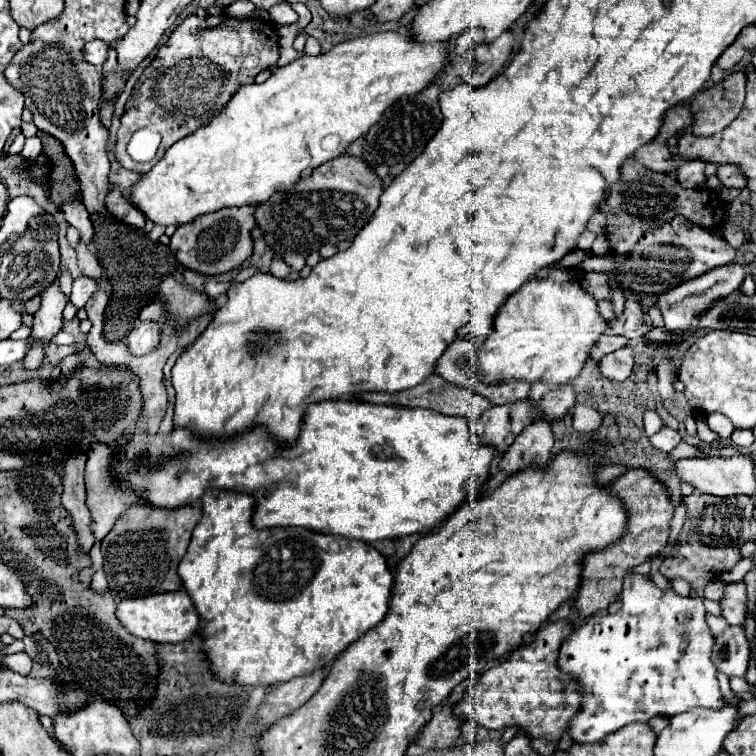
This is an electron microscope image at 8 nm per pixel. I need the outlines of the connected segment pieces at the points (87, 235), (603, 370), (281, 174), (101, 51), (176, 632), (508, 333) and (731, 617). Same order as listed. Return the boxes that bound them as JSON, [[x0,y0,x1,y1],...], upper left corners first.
[[62,198,94,244],[600,348,634,380],[130,32,450,226],[84,40,108,68],[116,590,200,644],[472,268,608,388],[720,582,746,626]]

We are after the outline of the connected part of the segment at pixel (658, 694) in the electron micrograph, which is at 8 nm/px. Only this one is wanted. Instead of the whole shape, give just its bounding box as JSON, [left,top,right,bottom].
[558,574,724,744]

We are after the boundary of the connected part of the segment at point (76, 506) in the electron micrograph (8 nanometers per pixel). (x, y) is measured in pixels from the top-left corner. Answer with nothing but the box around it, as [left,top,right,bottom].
[62,454,94,552]

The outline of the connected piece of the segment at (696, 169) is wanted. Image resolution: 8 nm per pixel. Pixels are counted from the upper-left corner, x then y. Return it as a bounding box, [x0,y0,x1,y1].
[676,160,706,188]

